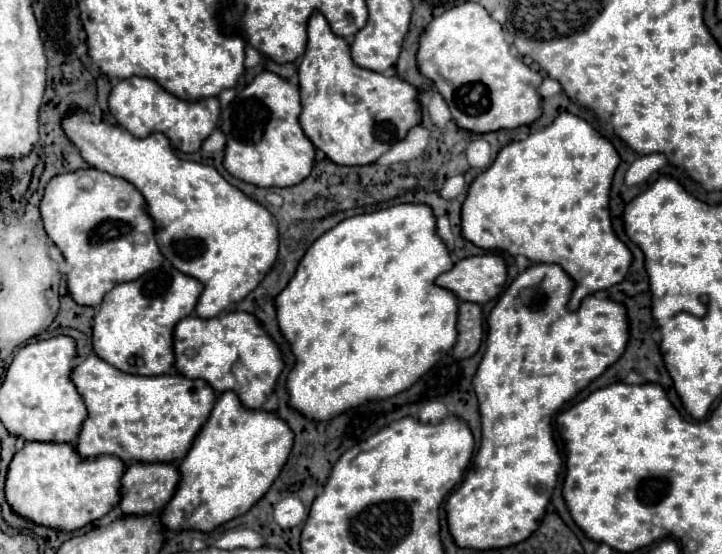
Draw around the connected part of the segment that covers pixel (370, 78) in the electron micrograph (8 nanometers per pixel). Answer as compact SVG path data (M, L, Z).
M314 12L308 22L308 44L306 52L298 64L298 88L300 88L300 126L306 138L314 144L314 148L322 150L326 158L340 166L362 166L376 162L384 152L388 152L396 142L400 142L408 130L420 124L420 106L416 100L416 88L396 76L384 76L372 70L364 70L356 66L350 58L348 42L336 36L326 18L320 12Z

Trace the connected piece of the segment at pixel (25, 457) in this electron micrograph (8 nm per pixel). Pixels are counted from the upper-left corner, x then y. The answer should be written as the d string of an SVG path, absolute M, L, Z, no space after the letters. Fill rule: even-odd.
M26 442L8 464L4 496L14 514L58 532L74 532L118 504L122 470L124 464L116 456L86 460L74 452L74 444Z

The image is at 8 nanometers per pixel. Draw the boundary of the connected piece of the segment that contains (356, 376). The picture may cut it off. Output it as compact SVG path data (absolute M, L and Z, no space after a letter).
M398 204L390 206L384 210L376 210L370 214L360 214L360 216L350 216L342 220L338 226L330 228L326 234L322 234L304 254L300 260L296 274L288 282L288 286L276 296L274 306L276 306L276 320L280 326L282 336L290 344L290 350L296 358L294 368L290 370L286 378L286 390L288 390L288 406L298 410L302 416L314 422L326 422L342 412L368 404L368 402L378 402L384 398L392 398L404 390L408 390L418 378L422 378L456 342L456 308L458 308L458 298L444 288L434 286L436 276L452 268L450 254L446 250L446 244L436 236L436 218L432 210L424 204Z

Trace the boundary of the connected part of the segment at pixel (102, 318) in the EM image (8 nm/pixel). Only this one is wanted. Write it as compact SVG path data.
M162 266L158 270L152 270L134 282L116 284L114 290L110 290L104 296L104 300L98 308L98 314L94 316L94 326L92 326L94 352L98 354L98 358L102 358L110 366L114 366L126 374L160 376L160 374L170 372L172 364L174 364L172 330L182 318L188 318L194 312L200 292L202 292L202 284L196 278L176 272L172 266Z

